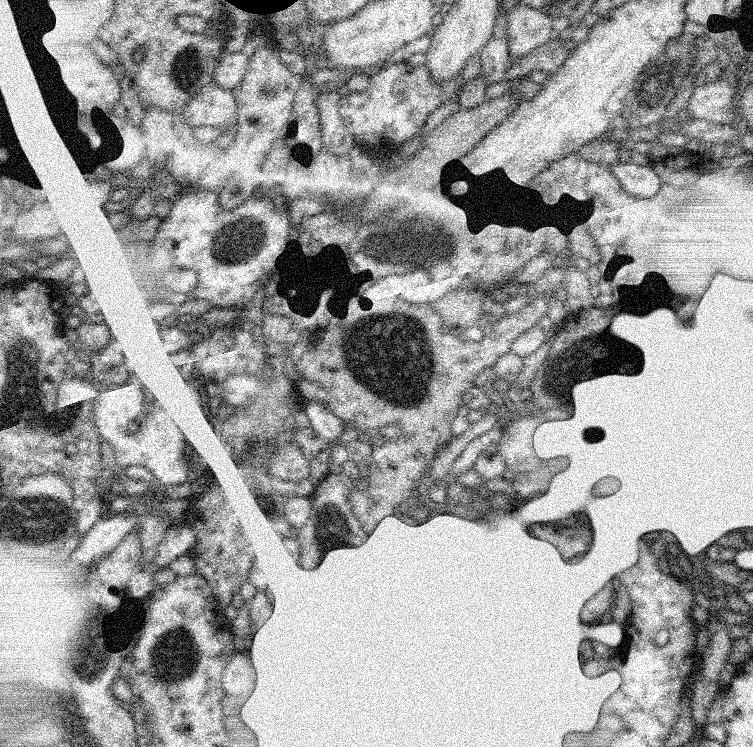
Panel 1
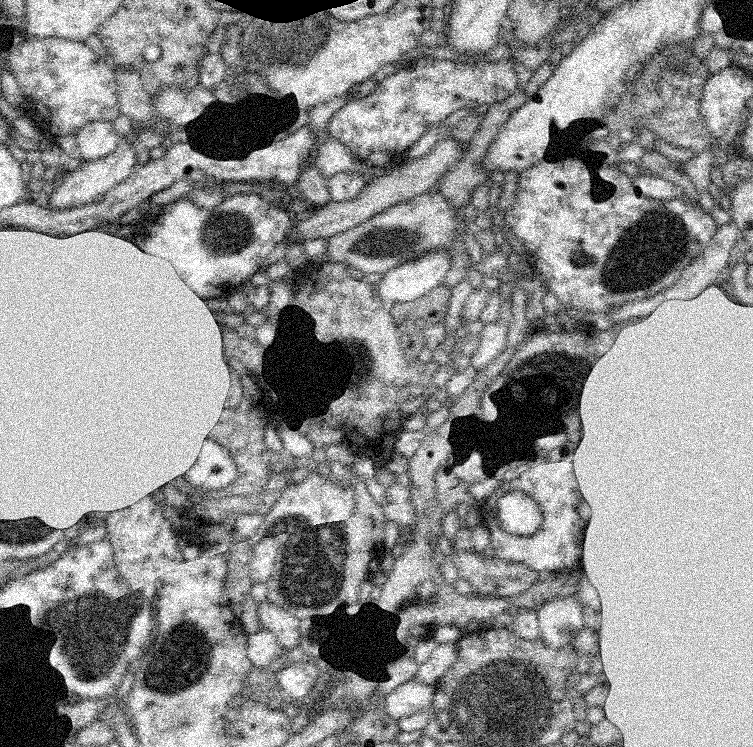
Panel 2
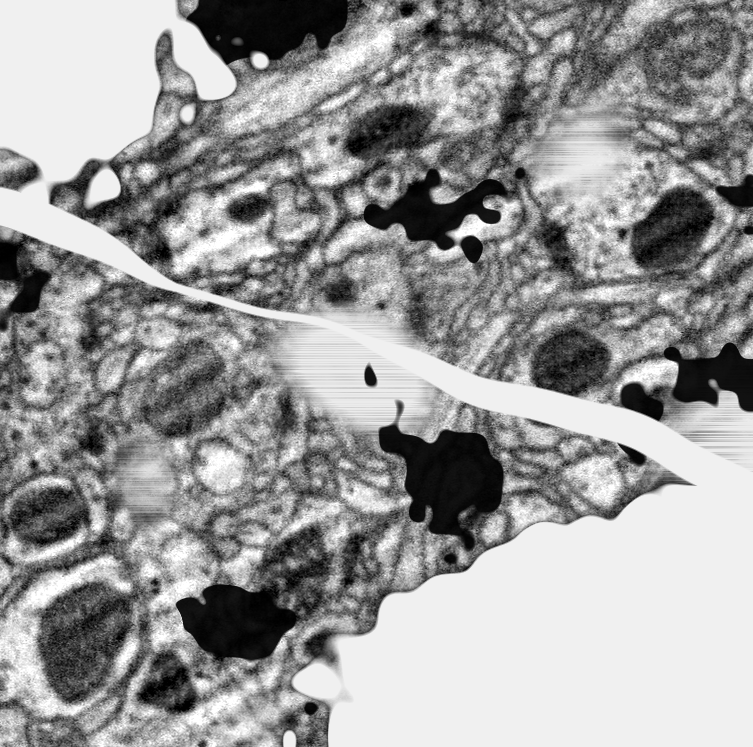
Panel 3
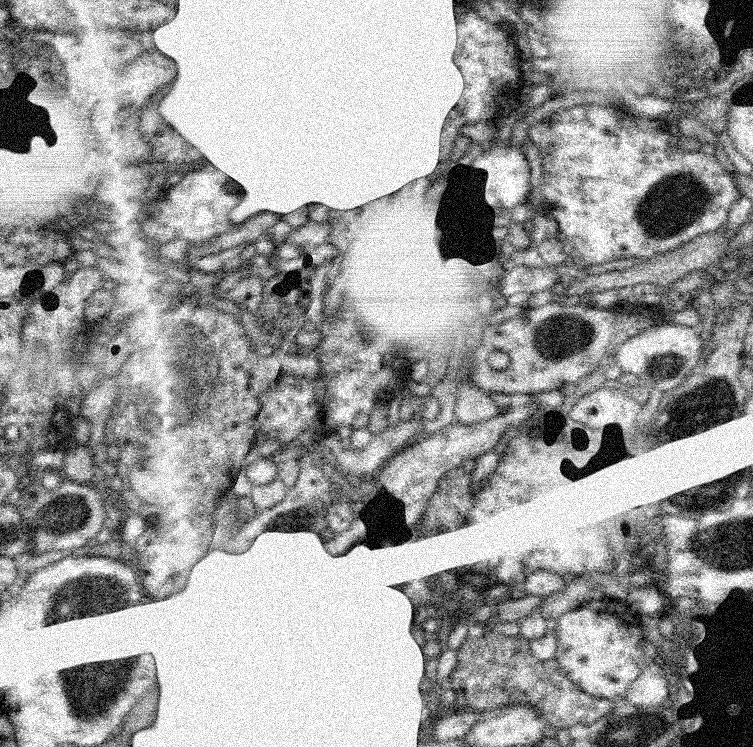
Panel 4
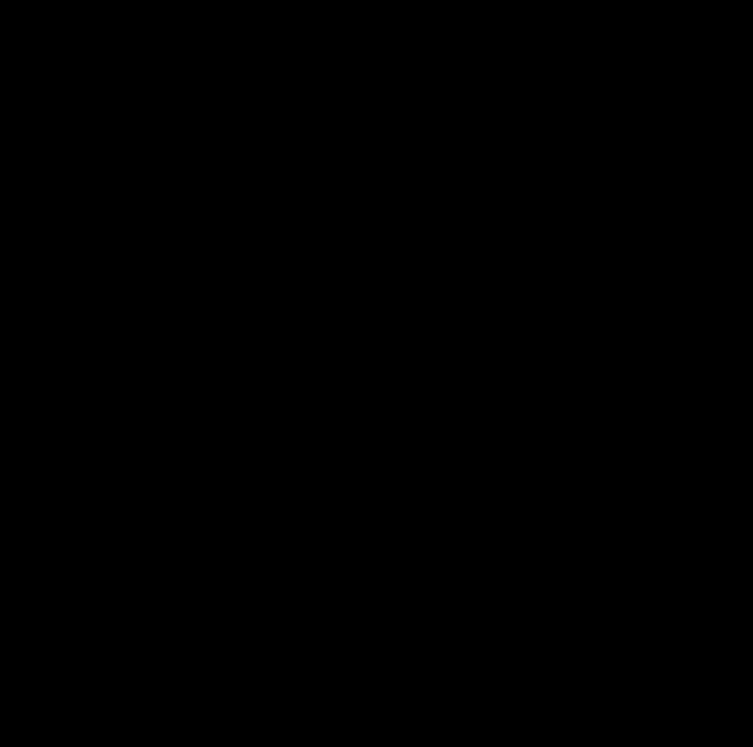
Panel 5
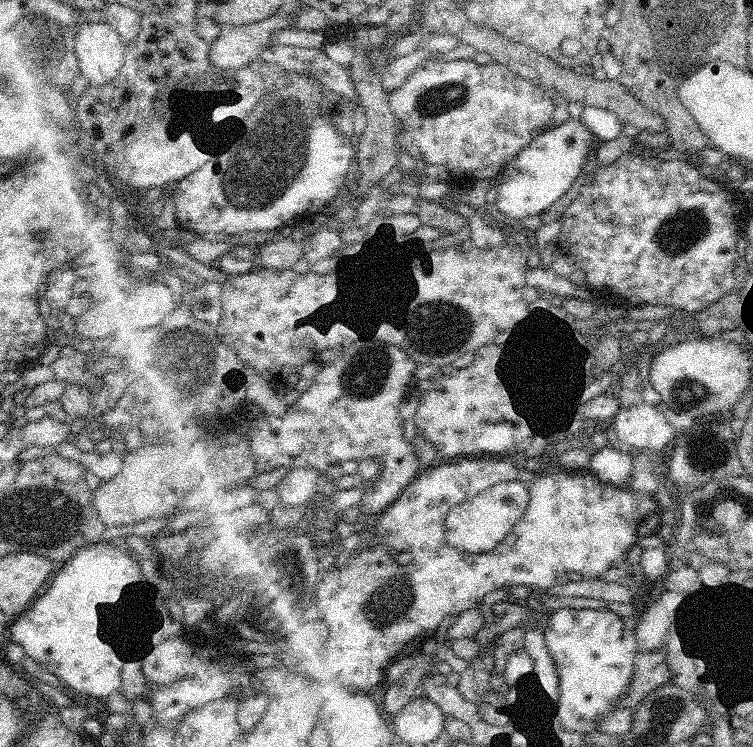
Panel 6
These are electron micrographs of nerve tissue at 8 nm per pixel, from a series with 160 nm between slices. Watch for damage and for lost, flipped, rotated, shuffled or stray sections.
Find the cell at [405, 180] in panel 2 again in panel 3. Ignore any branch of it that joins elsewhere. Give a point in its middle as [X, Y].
[290, 225]

